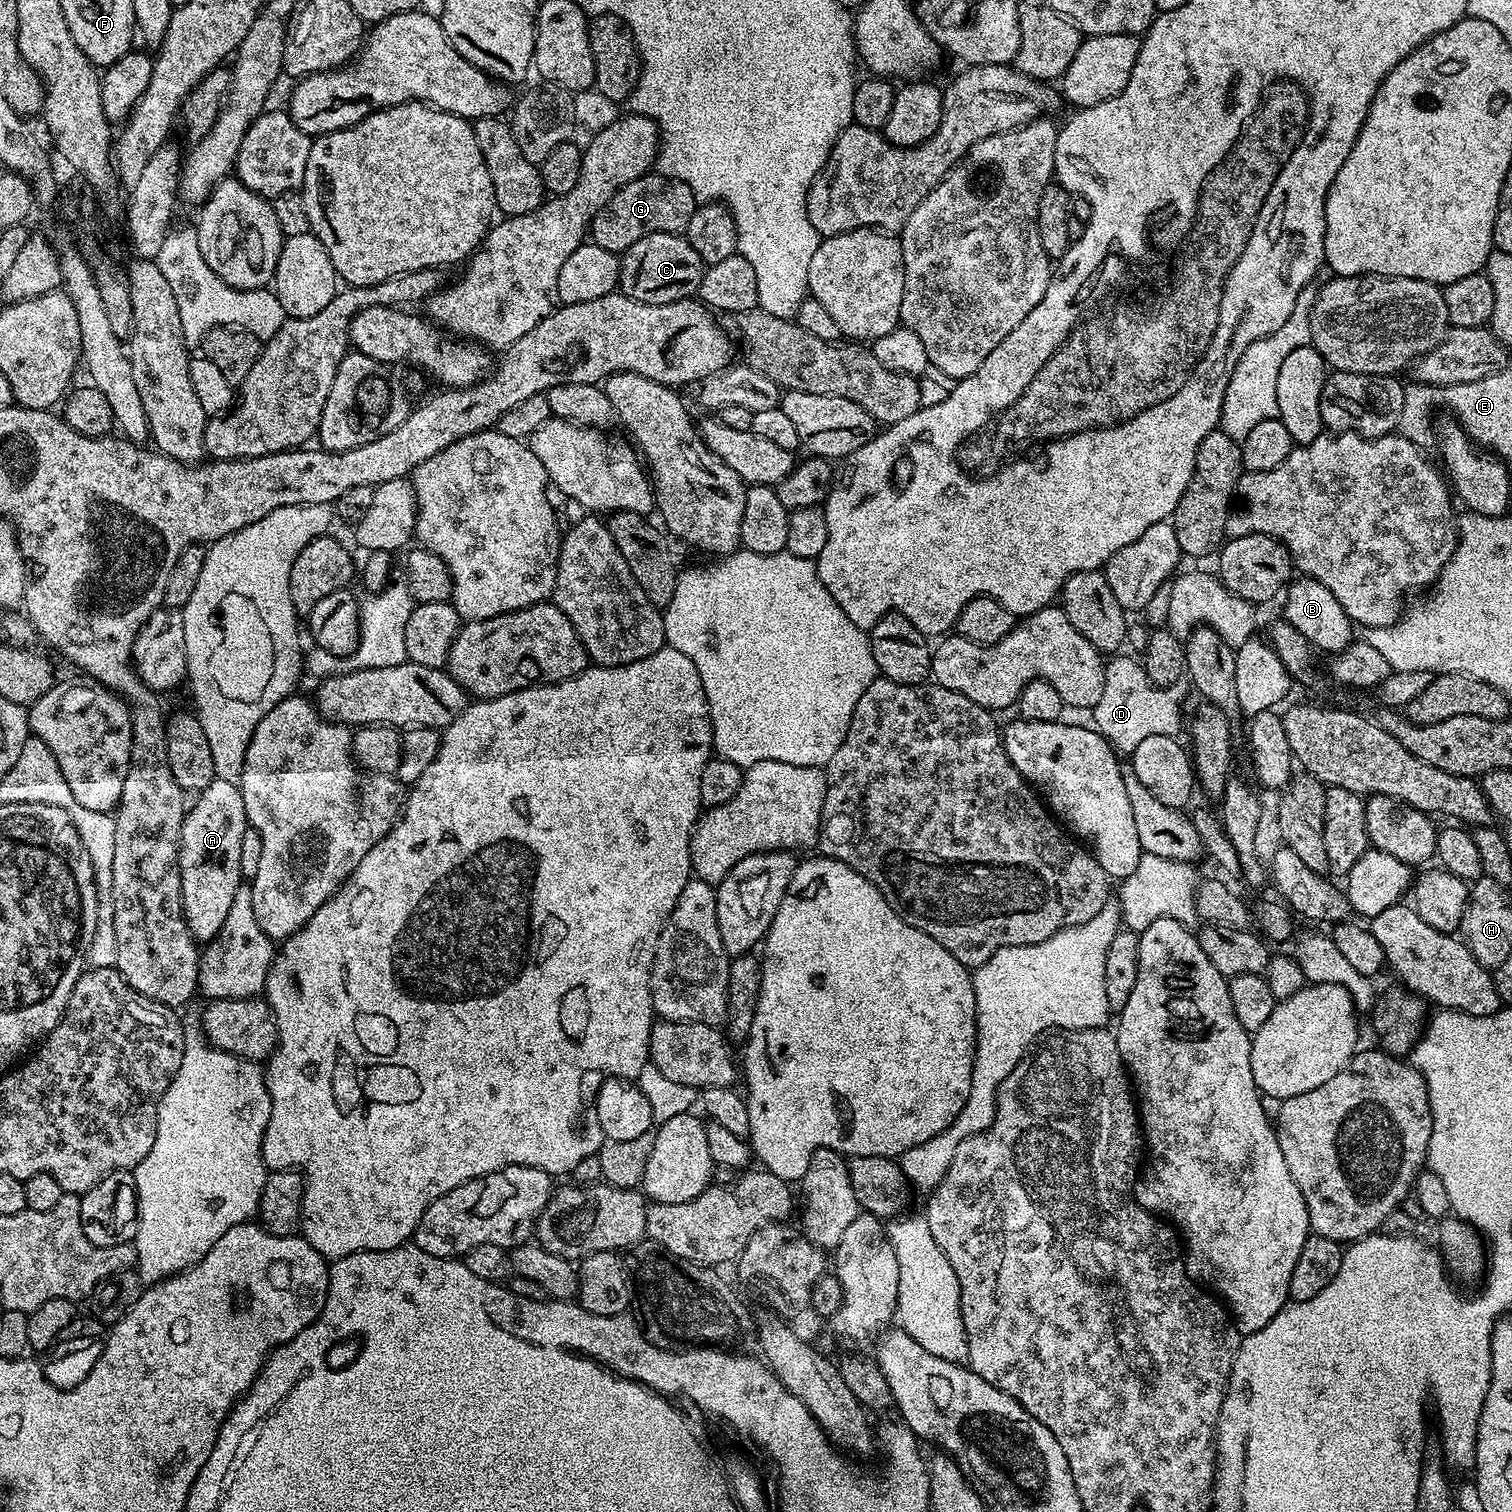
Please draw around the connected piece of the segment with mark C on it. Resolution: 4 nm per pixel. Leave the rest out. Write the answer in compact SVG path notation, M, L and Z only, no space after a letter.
M659 232L638 238L620 256L619 291L643 304L673 304L695 297L700 290L706 265L683 235Z

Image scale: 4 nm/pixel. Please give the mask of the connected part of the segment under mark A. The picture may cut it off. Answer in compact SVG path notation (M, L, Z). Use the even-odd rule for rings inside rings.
M219 778L214 779L210 782L210 786L203 788L193 800L196 801L193 804L191 801L190 807L184 814L184 821L180 827L180 846L176 853L176 867L180 869L180 907L182 909L184 925L188 928L188 935L192 937L193 941L201 942L200 940L208 940L208 942L212 942L219 936L222 926L226 922L226 914L230 914L230 906L234 906L234 902L238 898L239 892L236 891L240 888L240 863L244 860L244 831L249 831L250 825L248 815L244 809L244 803L242 802L242 794L237 785Z

